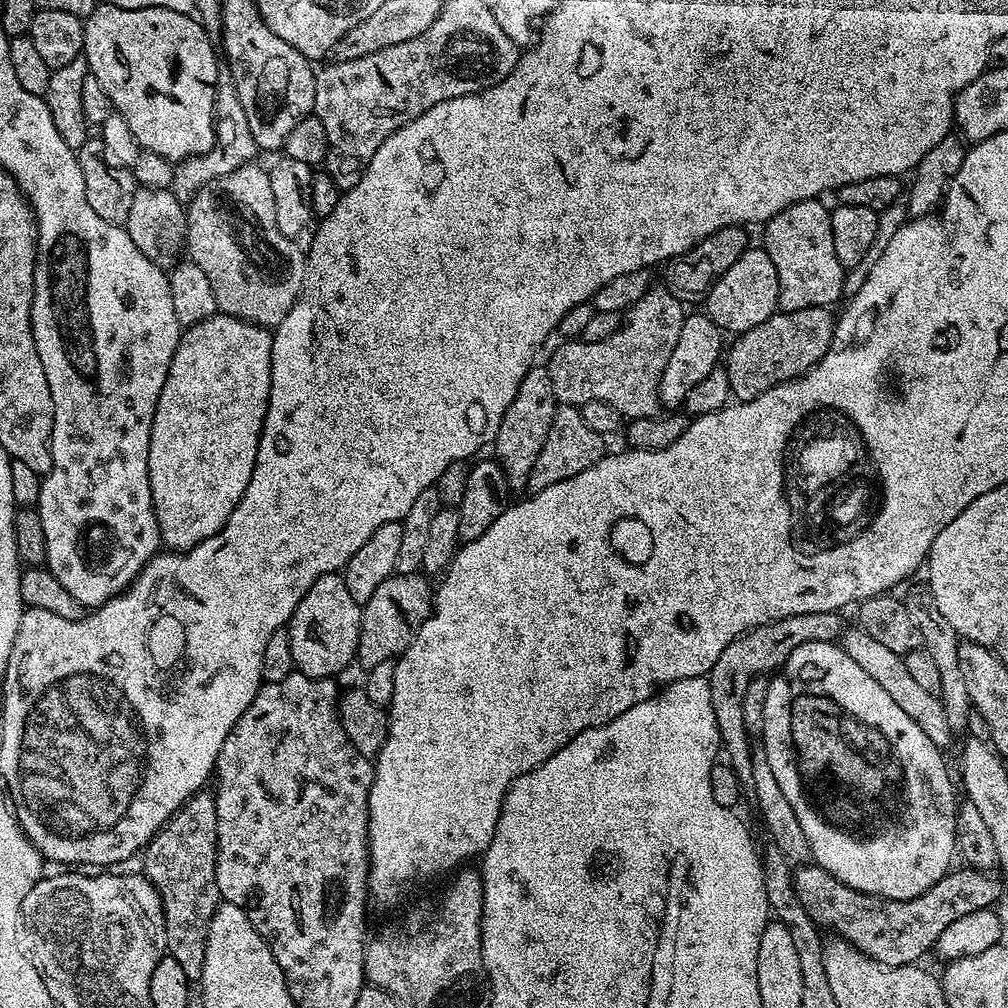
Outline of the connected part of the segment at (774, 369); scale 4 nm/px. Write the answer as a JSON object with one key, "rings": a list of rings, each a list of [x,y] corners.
{"rings":[[[828,308],[777,311],[762,326],[746,330],[727,345],[722,366],[728,371],[730,390],[737,401],[753,400],[766,390],[808,372],[828,352],[837,321]]]}

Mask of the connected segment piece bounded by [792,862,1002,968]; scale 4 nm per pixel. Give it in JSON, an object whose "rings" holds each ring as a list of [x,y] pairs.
{"rings":[[[815,862],[799,865],[792,873],[792,881],[798,902],[806,906],[806,914],[810,914],[817,928],[829,928],[832,931],[829,933],[850,942],[883,967],[897,968],[923,961],[920,959],[931,953],[938,938],[942,938],[942,930],[958,922],[958,918],[995,905],[1002,888],[1001,877],[972,867],[958,868],[949,870],[930,890],[905,900],[884,900],[881,896],[854,890]]]}

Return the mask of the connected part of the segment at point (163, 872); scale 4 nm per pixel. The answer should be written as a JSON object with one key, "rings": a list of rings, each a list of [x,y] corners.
{"rings":[[[211,791],[195,792],[187,802],[172,815],[172,819],[148,841],[143,849],[143,875],[156,887],[160,901],[164,907],[166,922],[167,955],[182,966],[186,978],[190,982],[199,981],[204,965],[204,955],[208,945],[208,927],[218,905],[222,903],[218,882],[216,881],[216,831],[218,830],[218,814],[216,813],[216,797]]]}

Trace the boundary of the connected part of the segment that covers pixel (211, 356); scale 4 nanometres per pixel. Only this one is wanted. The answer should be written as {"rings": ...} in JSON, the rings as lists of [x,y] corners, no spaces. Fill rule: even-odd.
{"rings":[[[217,314],[206,318],[202,322],[191,325],[181,335],[174,352],[174,358],[170,362],[170,370],[162,388],[162,394],[158,398],[158,406],[154,410],[154,422],[150,430],[150,462],[148,463],[148,469],[150,470],[150,494],[154,502],[156,521],[160,527],[160,538],[165,549],[187,552],[189,548],[198,546],[198,542],[218,534],[226,526],[234,506],[238,506],[242,494],[246,494],[246,486],[250,486],[250,478],[254,474],[254,466],[258,458],[260,435],[264,425],[264,415],[268,409],[271,385],[272,332],[269,329],[260,328],[257,324],[251,324],[237,316]]]}

